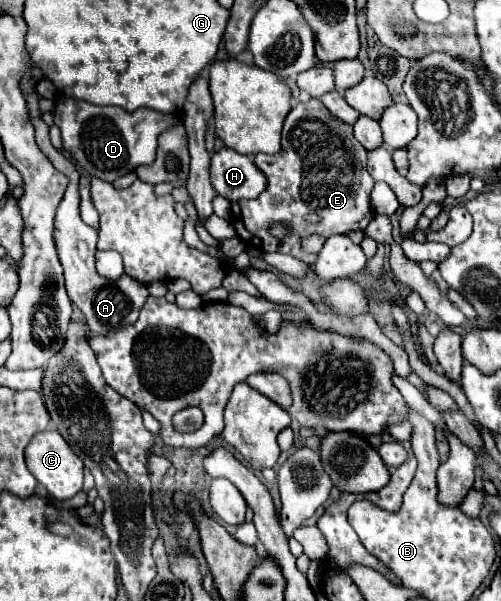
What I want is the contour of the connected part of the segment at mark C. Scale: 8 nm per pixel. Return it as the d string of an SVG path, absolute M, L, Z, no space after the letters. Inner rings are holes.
M45 430L35 434L35 438L27 444L25 462L29 472L55 500L69 500L83 488L83 462L73 454L71 446L65 442L63 436L57 434L57 430Z

